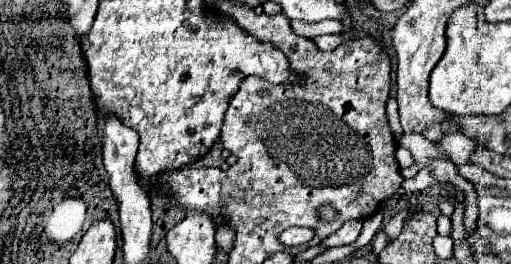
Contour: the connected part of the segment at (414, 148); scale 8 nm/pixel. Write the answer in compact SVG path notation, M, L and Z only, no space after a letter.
M406 134L406 136L402 136L397 142L398 145L408 148L408 150L412 152L414 160L416 160L416 164L414 164L412 168L404 168L404 170L402 170L402 176L404 176L404 178L414 178L418 170L428 164L430 158L446 158L444 154L440 154L440 150L434 148L432 142L426 140L424 136L410 136L410 134Z

